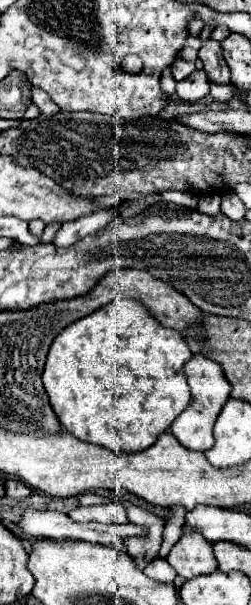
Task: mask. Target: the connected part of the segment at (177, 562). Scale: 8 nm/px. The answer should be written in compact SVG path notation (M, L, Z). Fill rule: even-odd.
M183 535L173 545L167 561L183 579L209 575L217 569L213 547L201 535Z

